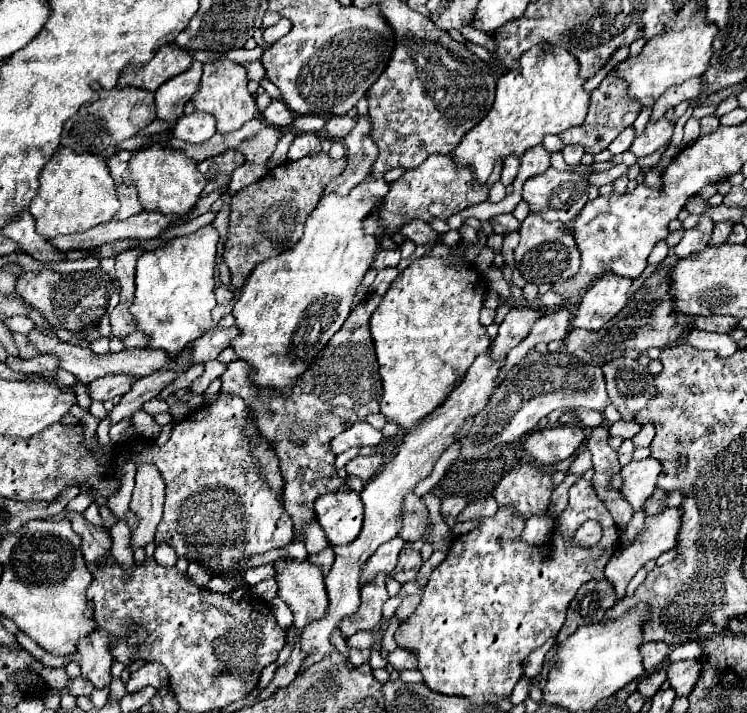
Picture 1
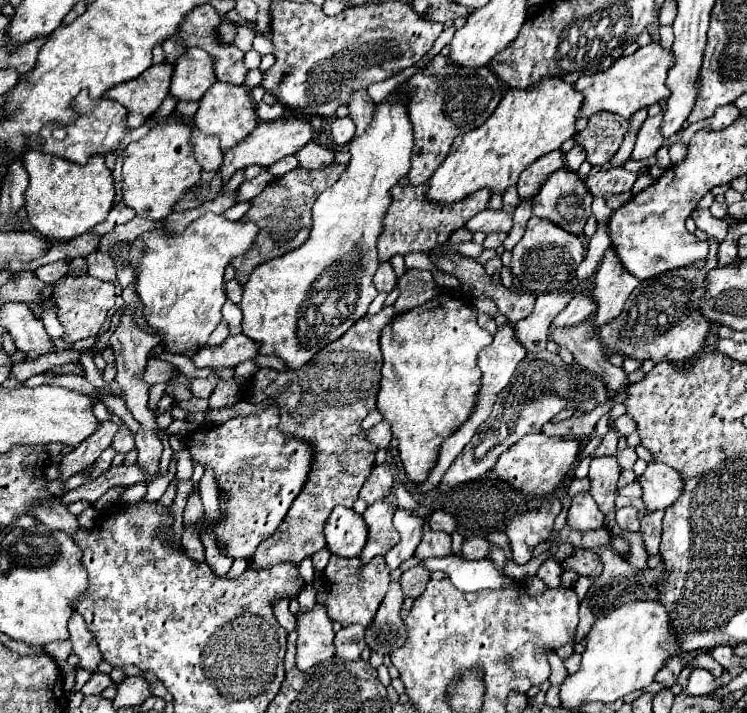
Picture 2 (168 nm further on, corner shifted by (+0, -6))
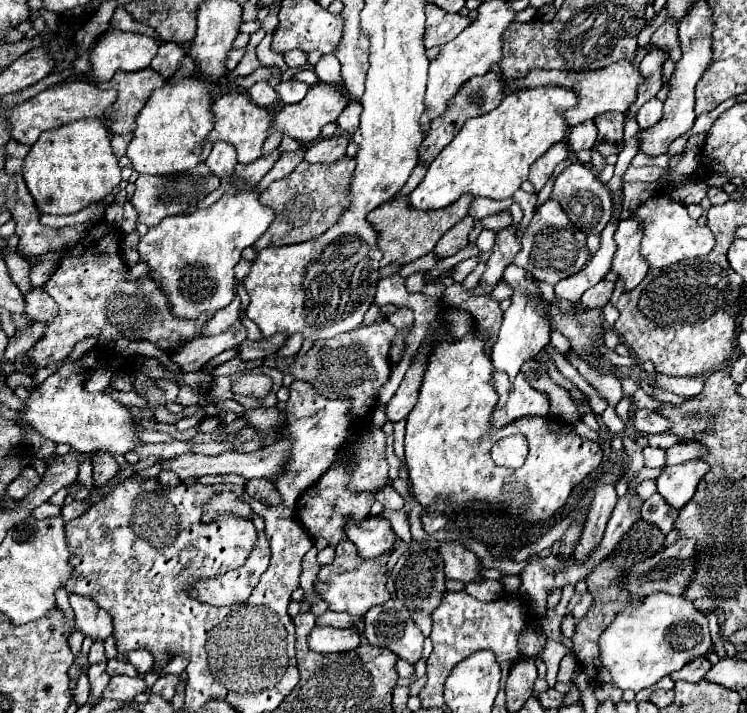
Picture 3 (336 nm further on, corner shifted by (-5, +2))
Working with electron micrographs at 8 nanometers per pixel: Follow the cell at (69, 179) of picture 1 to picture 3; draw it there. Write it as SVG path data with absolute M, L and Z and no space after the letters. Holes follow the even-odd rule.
M78 120L44 132L24 160L24 182L42 214L74 214L102 200L120 184L118 158L110 146L110 132L98 120Z

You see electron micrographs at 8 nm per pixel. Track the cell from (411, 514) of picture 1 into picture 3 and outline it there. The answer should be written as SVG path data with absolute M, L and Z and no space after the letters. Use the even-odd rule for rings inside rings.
M442 542L438 546L438 554L442 556L446 578L454 578L462 582L480 580L480 574L478 574L480 566L478 566L476 554L470 552L460 542Z

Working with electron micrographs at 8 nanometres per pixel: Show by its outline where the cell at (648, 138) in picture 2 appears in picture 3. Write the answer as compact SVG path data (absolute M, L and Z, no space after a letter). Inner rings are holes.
M652 98L650 102L646 102L640 112L636 114L636 120L640 124L642 130L648 130L648 126L654 126L660 120L660 114L664 110L664 104L658 98Z

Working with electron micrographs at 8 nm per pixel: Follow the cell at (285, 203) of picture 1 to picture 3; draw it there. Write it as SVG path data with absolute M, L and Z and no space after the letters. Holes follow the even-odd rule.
M344 156L336 162L330 162L330 164L302 162L286 178L274 180L260 194L260 202L264 206L270 206L274 210L276 218L270 224L270 228L262 234L262 238L242 254L242 258L248 262L254 262L258 254L248 254L252 250L260 252L268 246L298 244L298 242L318 238L322 232L326 232L328 226L332 226L338 220L340 212L348 204L348 184L350 184L350 174L352 174L354 166L356 166L354 158L348 158L348 156Z

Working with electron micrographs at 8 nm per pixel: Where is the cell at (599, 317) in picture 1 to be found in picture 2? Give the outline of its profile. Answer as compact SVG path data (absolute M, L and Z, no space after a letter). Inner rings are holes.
M611 246L595 272L595 288L591 292L597 302L597 324L603 326L617 318L623 310L627 296L637 286L639 280L631 278L625 266L621 266L621 260Z

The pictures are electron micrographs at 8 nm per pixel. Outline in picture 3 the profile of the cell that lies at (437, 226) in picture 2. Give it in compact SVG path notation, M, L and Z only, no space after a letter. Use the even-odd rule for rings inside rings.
M464 194L464 198L456 200L452 206L446 206L444 210L412 210L412 206L408 206L408 196L398 196L392 198L390 202L380 204L376 210L372 210L368 214L368 222L380 232L378 238L378 246L382 250L382 266L390 264L390 262L398 262L398 264L408 264L428 252L434 250L436 242L452 228L456 226L464 216L468 216L470 206L472 206L474 198L468 198L468 194Z

